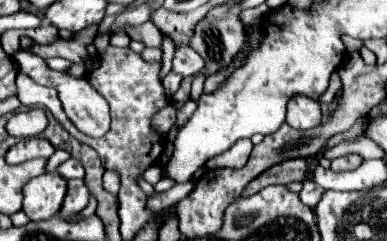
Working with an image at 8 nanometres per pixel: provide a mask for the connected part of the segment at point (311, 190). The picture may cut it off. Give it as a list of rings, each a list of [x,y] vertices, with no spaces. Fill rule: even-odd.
[[[305,180],[305,182],[303,182],[303,190],[301,190],[299,198],[301,198],[301,202],[303,202],[305,206],[309,206],[309,208],[315,208],[315,206],[317,206],[317,202],[321,200],[323,192],[325,192],[323,188],[319,188],[319,186],[315,186],[313,182]]]

